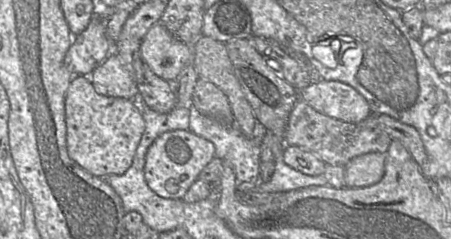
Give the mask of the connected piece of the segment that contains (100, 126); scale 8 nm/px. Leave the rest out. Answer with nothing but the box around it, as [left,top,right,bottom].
[65,76,145,178]

